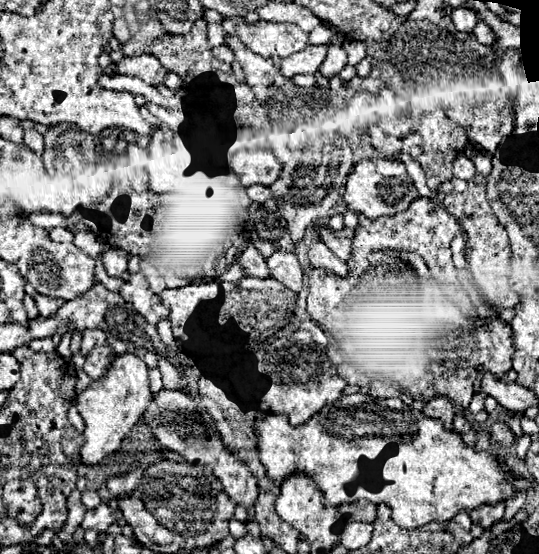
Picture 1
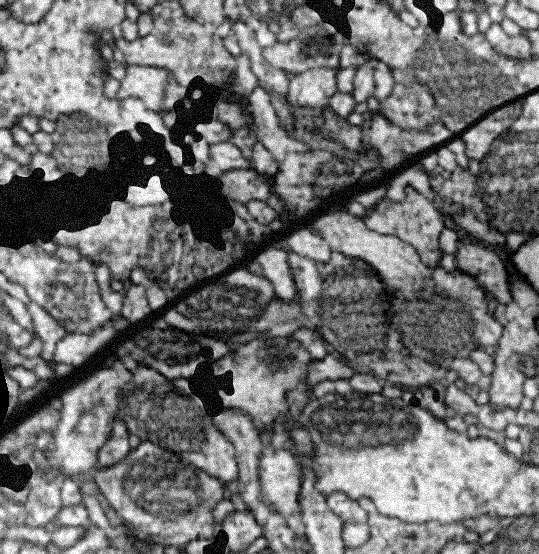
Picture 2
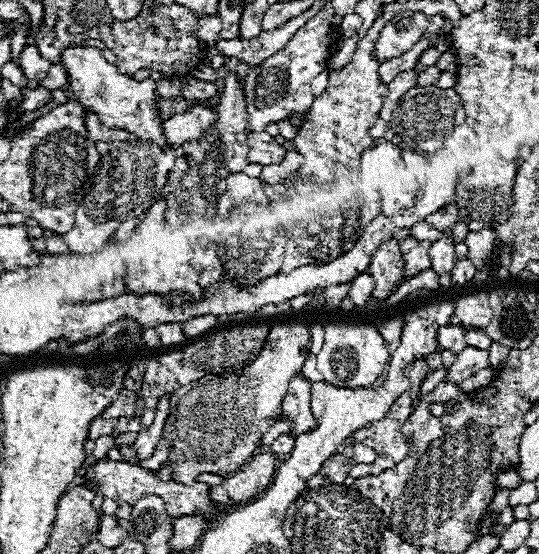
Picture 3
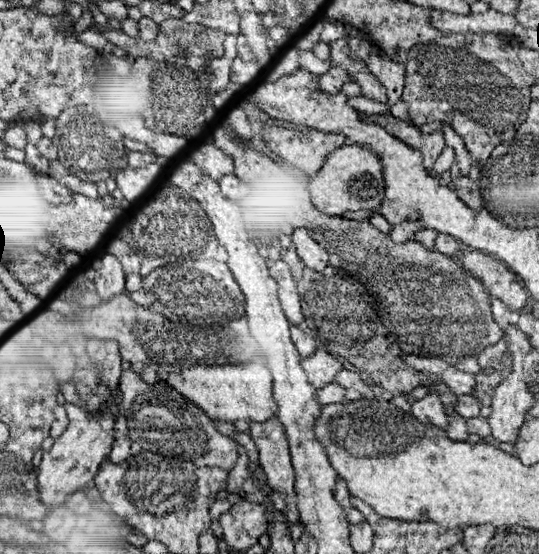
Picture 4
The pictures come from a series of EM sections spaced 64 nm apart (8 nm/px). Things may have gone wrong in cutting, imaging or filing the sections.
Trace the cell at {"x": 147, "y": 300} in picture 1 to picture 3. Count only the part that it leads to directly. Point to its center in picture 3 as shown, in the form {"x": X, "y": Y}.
{"x": 262, "y": 149}

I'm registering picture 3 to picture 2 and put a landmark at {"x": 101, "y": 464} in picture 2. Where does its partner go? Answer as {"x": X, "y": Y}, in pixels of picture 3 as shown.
{"x": 82, "y": 109}

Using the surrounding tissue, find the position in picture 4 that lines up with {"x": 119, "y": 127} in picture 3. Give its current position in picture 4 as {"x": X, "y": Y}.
{"x": 114, "y": 431}

